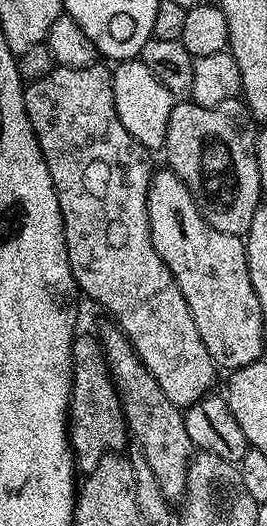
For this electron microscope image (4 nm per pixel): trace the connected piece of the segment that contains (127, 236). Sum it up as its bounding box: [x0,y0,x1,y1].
[25,63,219,411]

